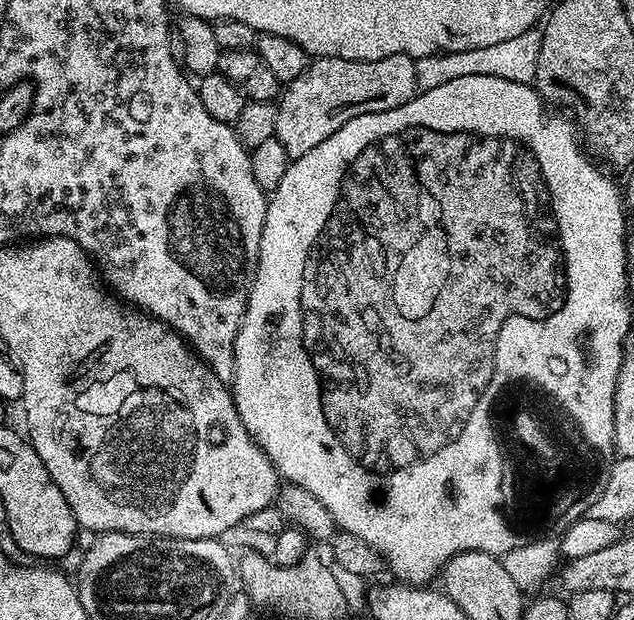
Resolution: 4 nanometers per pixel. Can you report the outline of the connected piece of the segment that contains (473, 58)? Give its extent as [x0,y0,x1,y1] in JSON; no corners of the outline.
[415,28,542,91]

